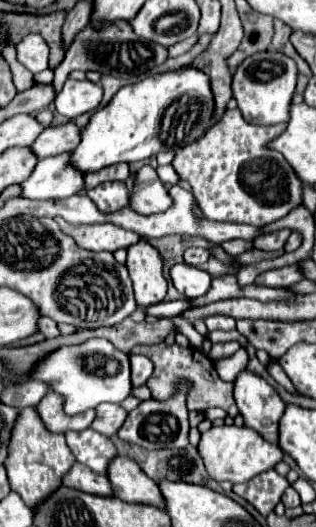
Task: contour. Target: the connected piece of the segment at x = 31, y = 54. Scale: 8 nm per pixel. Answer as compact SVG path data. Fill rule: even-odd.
M41 34L25 36L25 40L17 44L17 60L33 74L47 70L49 68L49 46L43 40L43 36Z

